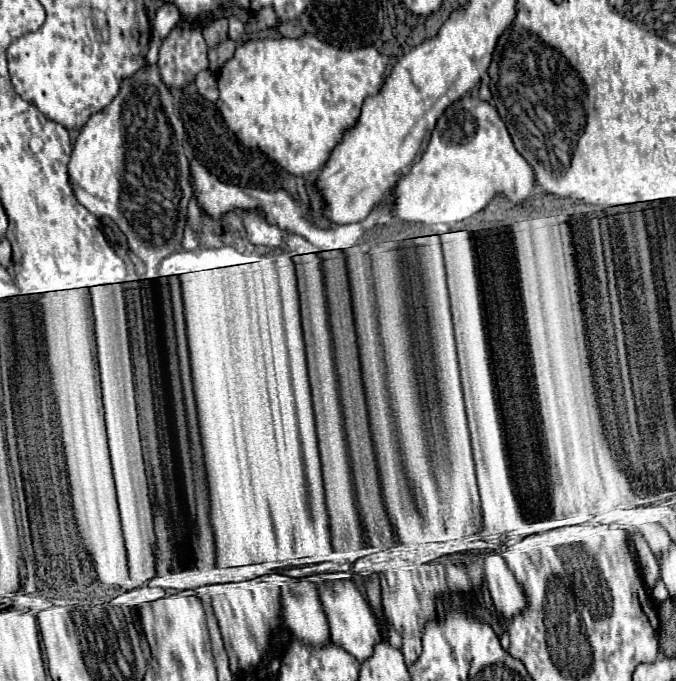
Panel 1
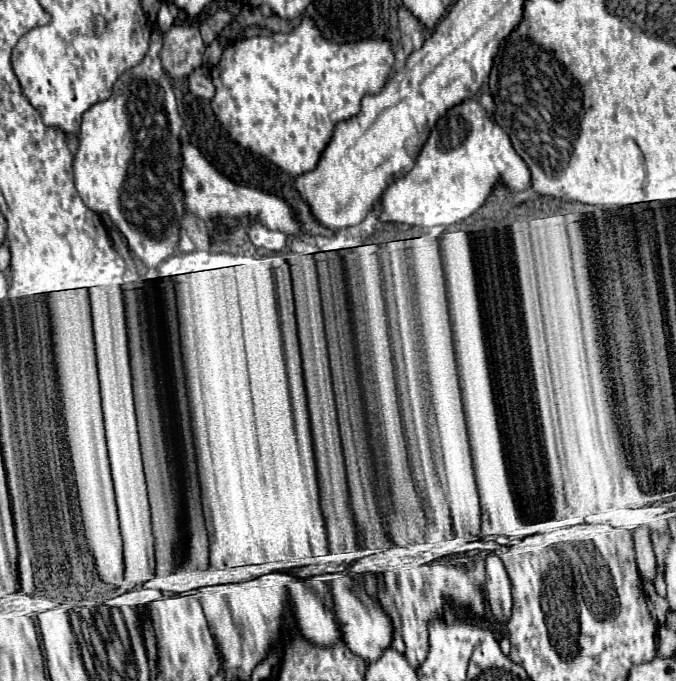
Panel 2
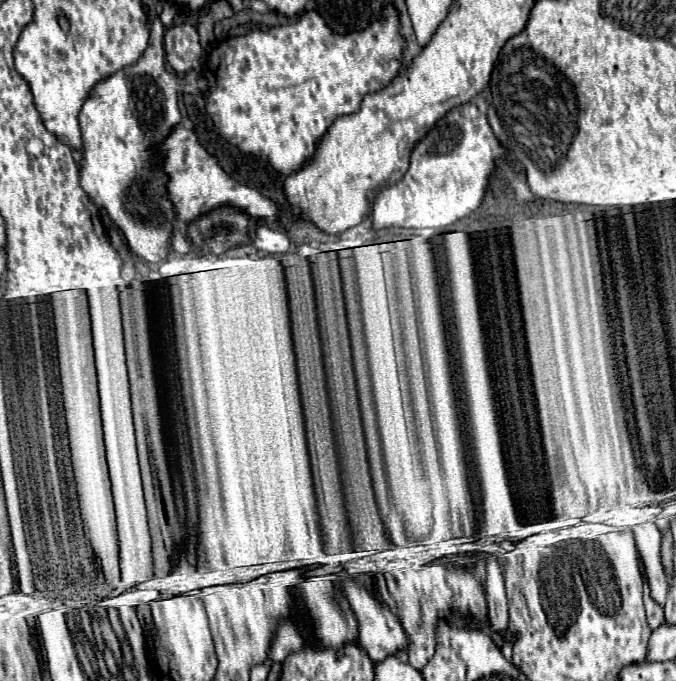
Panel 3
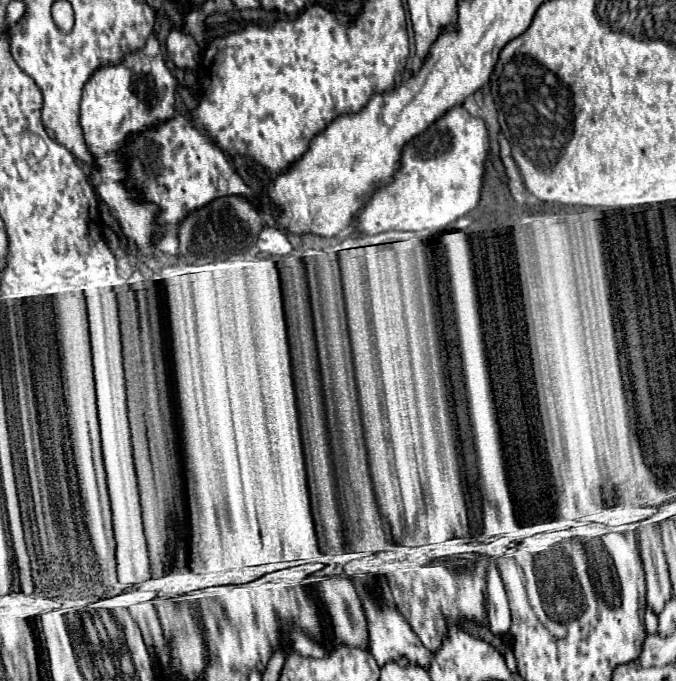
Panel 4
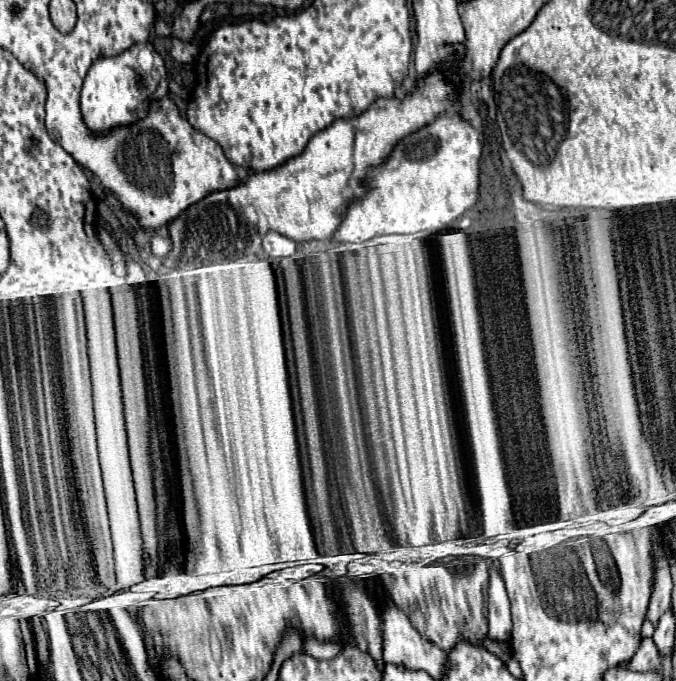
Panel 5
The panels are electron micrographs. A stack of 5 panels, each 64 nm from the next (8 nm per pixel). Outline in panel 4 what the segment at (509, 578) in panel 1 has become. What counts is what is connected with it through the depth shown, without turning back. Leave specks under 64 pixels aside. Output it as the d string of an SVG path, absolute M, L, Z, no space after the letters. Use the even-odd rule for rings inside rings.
M494 562L488 566L488 620L490 620L490 630L492 634L506 634L510 628L510 610L508 610L508 600L504 592L504 584L500 578L500 572Z

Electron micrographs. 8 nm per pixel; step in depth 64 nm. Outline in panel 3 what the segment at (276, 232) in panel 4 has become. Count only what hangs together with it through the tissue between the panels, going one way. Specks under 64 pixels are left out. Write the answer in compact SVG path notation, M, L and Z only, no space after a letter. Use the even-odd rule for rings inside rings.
M264 224L256 226L252 242L258 250L264 250L268 254L286 254L290 250L290 240L286 232L274 232L274 228L268 228Z

